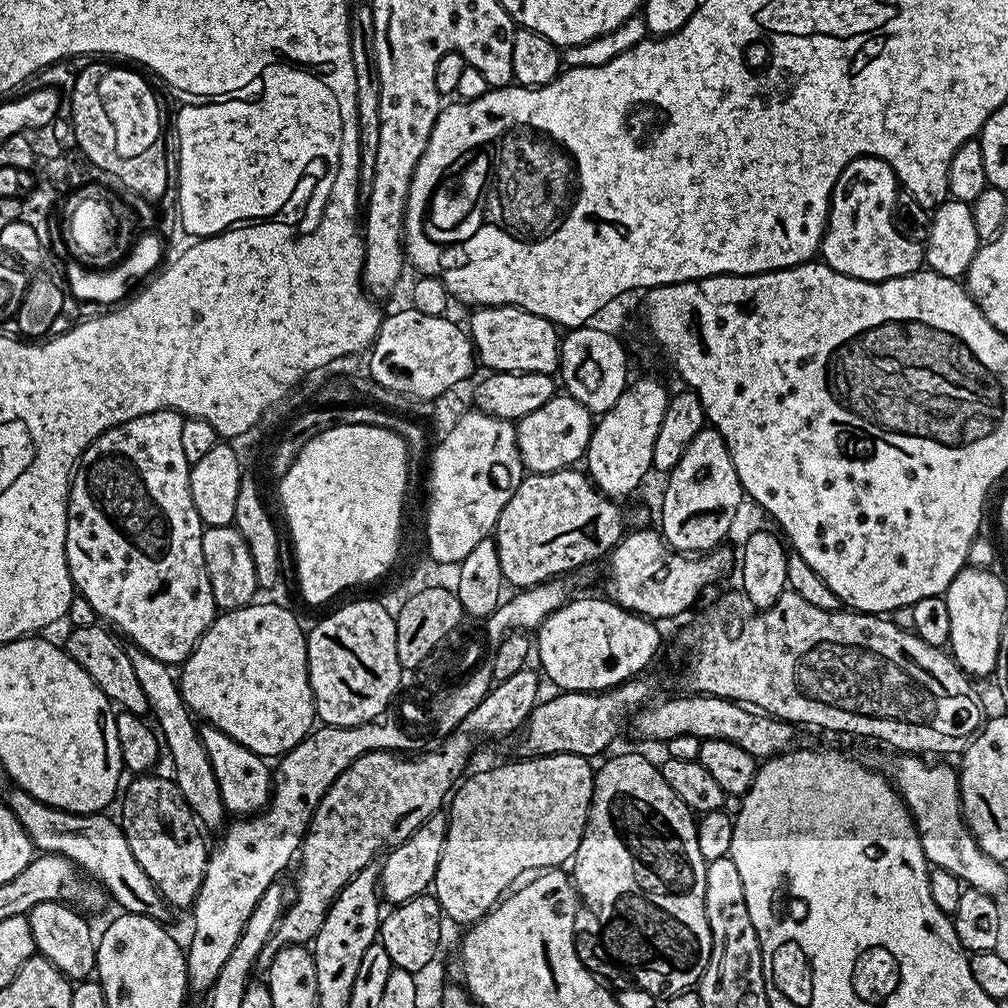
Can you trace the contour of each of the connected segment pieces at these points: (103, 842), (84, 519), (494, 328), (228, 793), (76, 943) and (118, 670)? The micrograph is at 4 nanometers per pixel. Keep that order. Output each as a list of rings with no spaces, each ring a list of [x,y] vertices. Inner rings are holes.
[[[13,787],[11,791],[2,796],[2,802],[14,814],[14,818],[18,818],[22,830],[26,830],[37,853],[65,856],[77,869],[85,873],[88,871],[97,880],[95,883],[101,889],[104,887],[116,899],[120,910],[148,916],[152,920],[165,919],[164,915],[170,912],[169,905],[160,897],[160,891],[156,889],[154,882],[146,878],[146,870],[138,866],[138,858],[130,854],[130,842],[126,842],[126,834],[113,817],[111,820],[104,812],[78,814],[51,808],[49,804],[34,799],[21,788]]]
[[[163,408],[154,410],[150,414],[142,414],[138,418],[130,418],[130,422],[122,422],[118,426],[106,430],[80,455],[80,463],[76,465],[72,473],[68,490],[66,562],[72,575],[75,591],[84,596],[86,602],[90,602],[90,606],[94,606],[97,617],[105,625],[115,629],[125,641],[133,640],[136,643],[133,645],[139,651],[150,654],[150,658],[160,660],[169,666],[183,664],[185,658],[192,652],[193,646],[198,643],[202,634],[218,615],[218,609],[214,602],[214,590],[210,590],[210,578],[206,574],[206,562],[202,558],[202,534],[206,525],[200,521],[198,510],[194,510],[194,498],[190,498],[190,465],[186,454],[182,454],[184,421],[185,417],[180,413]]]
[[[503,304],[497,308],[477,307],[466,323],[466,331],[472,338],[479,363],[492,372],[533,372],[552,374],[560,366],[561,333],[551,324],[530,310]]]
[[[204,726],[199,729],[199,733],[202,746],[206,750],[206,758],[218,782],[218,794],[222,794],[225,813],[243,818],[261,811],[272,794],[273,781],[270,777],[270,768],[264,765],[267,764],[265,757],[254,754],[246,746],[234,742],[217,728]]]
[[[58,900],[38,902],[28,911],[30,934],[36,943],[36,952],[52,963],[62,975],[73,982],[87,980],[96,971],[97,937],[92,936],[92,928],[83,916],[83,911],[75,912],[73,905]]]
[[[99,623],[72,628],[69,633],[68,641],[63,641],[62,644],[68,656],[74,658],[74,662],[78,662],[78,666],[82,666],[86,674],[90,674],[90,678],[108,696],[109,701],[117,705],[120,703],[119,707],[123,711],[143,717],[149,711],[148,699],[146,694],[142,694],[142,686],[138,686],[138,674],[134,674],[134,666],[128,657],[129,649],[107,627]]]

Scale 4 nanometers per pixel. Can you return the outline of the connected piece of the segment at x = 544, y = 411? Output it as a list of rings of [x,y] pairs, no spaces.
[[[558,394],[553,400],[546,402],[546,406],[534,410],[534,414],[526,414],[526,418],[522,418],[516,424],[518,450],[525,469],[529,473],[556,472],[563,468],[573,467],[577,463],[575,460],[583,461],[592,437],[593,427],[593,413],[589,412],[586,406],[582,406],[582,402],[578,402],[573,396],[567,394]]]

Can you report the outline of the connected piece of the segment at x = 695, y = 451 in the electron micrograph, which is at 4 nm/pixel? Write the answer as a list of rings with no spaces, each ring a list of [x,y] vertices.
[[[705,426],[666,478],[659,525],[664,540],[685,554],[702,554],[719,547],[738,514],[742,498],[746,496],[721,432]]]

